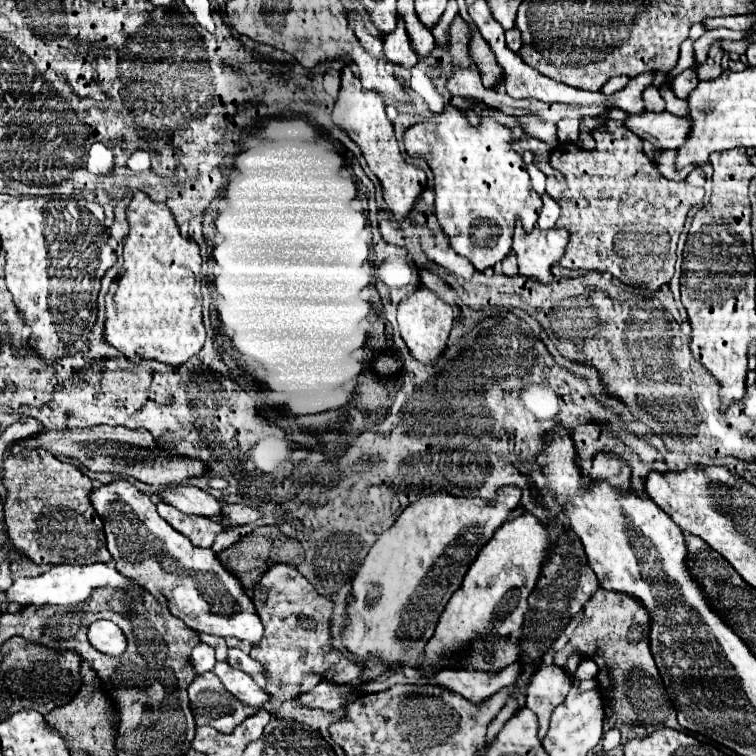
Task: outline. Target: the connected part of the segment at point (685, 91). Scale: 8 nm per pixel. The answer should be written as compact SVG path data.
M688 68L688 70L684 70L682 74L678 74L672 82L670 82L670 88L672 88L672 92L678 96L678 98L686 98L696 86L698 86L698 78L696 78L696 72L694 72L696 68Z

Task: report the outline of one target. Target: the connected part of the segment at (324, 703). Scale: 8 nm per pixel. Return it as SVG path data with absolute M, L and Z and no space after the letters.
M324 680L318 686L314 686L308 694L302 694L300 700L308 708L336 712L336 710L342 710L346 706L348 698L356 696L356 694L360 694L360 690L354 686L336 686L336 684L330 684Z

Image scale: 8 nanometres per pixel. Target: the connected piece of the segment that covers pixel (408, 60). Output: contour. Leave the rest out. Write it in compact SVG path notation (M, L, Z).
M398 20L398 26L396 26L396 30L392 34L384 36L384 56L386 56L388 62L400 64L404 68L416 66L418 56L410 46L410 40L408 40L408 34L404 30L402 20Z

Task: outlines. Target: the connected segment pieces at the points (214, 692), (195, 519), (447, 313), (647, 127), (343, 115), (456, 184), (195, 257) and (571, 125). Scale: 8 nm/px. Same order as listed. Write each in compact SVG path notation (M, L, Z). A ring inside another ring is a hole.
M214 672L198 676L190 684L188 696L196 724L212 726L222 734L230 734L238 724L242 724L244 718L256 712L256 708L250 708L250 704L242 704L230 696Z
M158 502L158 514L176 532L182 532L186 538L190 538L192 544L198 548L210 548L214 544L214 538L224 530L224 526L212 518L182 514L174 506L164 504L164 502Z
M420 286L416 288L410 298L406 298L400 306L398 306L398 326L400 326L400 336L406 342L410 354L426 366L436 366L438 358L444 354L446 344L448 344L448 336L450 336L450 328L452 328L452 308L448 304L444 304L432 290Z
M670 112L632 114L624 120L624 126L658 150L678 150L690 136L690 118L678 118Z
M350 70L342 72L342 88L338 94L338 100L334 104L332 120L334 124L344 130L360 148L368 168L376 174L382 186L382 196L388 208L392 210L394 218L398 222L406 220L410 210L414 208L414 202L420 198L424 186L426 186L426 174L424 170L416 166L408 166L398 150L398 142L394 138L394 128L386 116L384 100L376 92L364 92L360 80Z
M446 106L442 114L434 114L428 124L416 124L406 130L404 146L410 158L424 160L434 174L434 206L436 218L448 236L452 250L468 258L476 270L484 272L502 262L512 248L512 230L516 222L522 222L524 232L532 232L542 208L542 198L530 188L530 176L524 168L522 156L512 148L514 136L508 128L500 126L492 118L480 120L474 128L468 118L454 106Z
M136 192L128 210L130 232L124 240L124 274L106 294L106 342L136 366L142 360L158 360L180 366L204 346L200 250L190 238L182 238L166 204L154 204Z
M560 120L558 124L558 139L561 143L576 143L580 135L578 120Z

